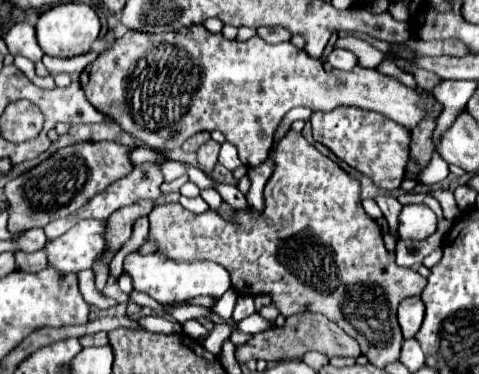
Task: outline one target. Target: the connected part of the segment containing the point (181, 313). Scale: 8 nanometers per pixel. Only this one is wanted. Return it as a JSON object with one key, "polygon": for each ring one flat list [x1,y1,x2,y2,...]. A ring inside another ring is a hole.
{"polygon":[[204,306,172,308,172,310,168,310,168,314,170,314,176,322,180,322,180,324,184,324,184,322,190,320,190,318,198,318,198,316,206,316,206,318,210,318,214,324,220,324,220,316,218,316,212,308,204,308]]}

